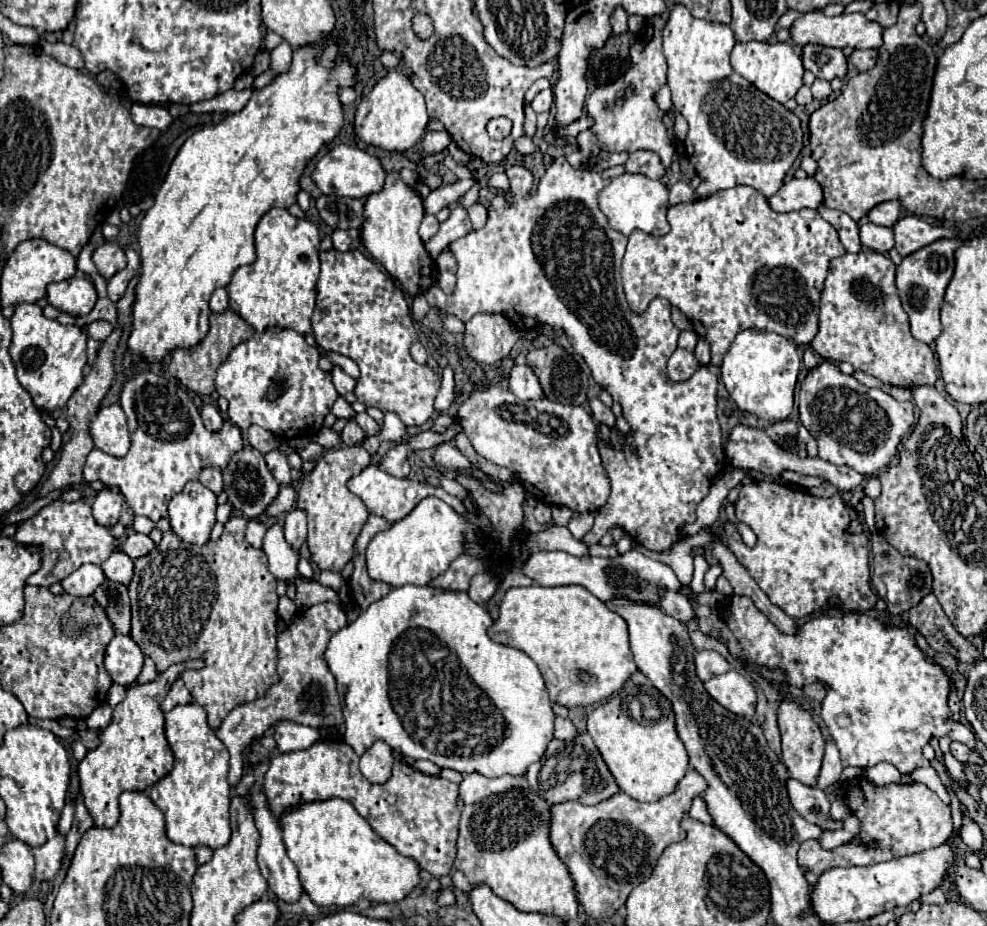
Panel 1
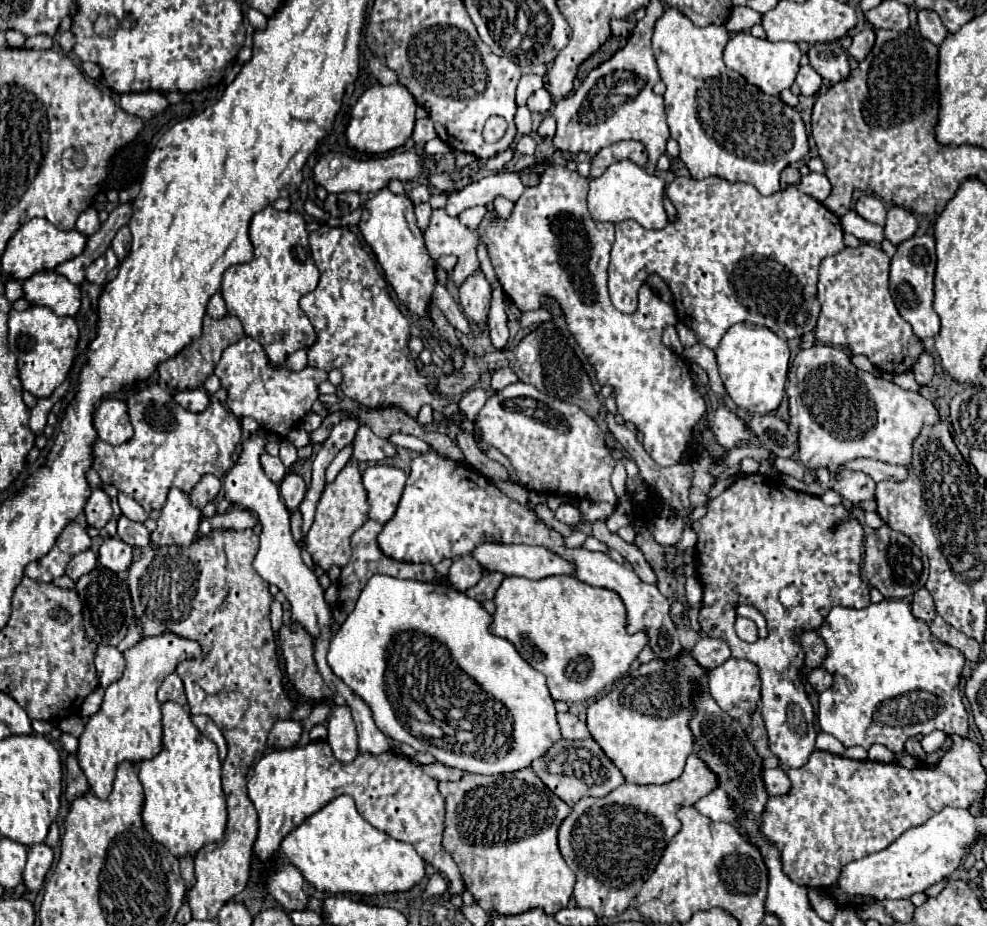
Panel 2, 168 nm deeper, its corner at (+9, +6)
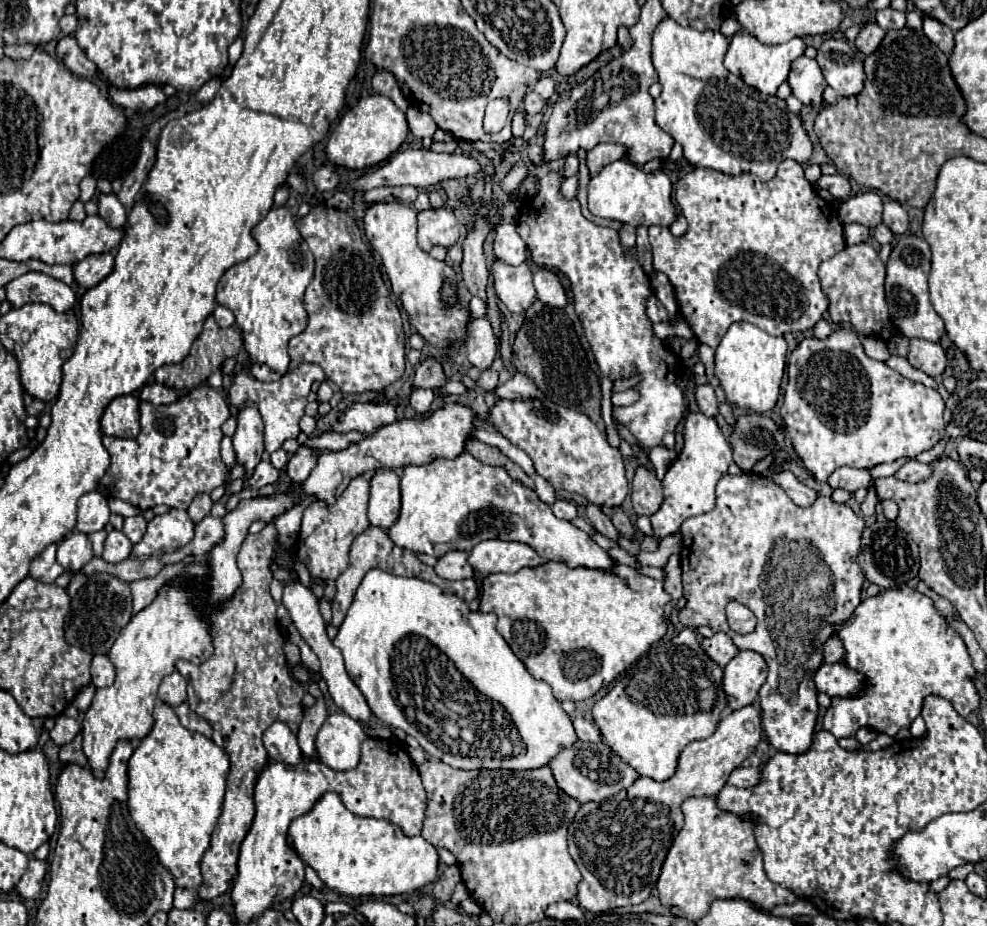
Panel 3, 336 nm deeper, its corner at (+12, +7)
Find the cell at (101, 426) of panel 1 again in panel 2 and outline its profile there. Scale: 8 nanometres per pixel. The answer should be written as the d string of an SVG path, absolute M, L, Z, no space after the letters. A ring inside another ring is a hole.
M118 398L102 400L94 412L94 428L98 432L98 438L112 446L128 442L134 430L128 418L126 402Z

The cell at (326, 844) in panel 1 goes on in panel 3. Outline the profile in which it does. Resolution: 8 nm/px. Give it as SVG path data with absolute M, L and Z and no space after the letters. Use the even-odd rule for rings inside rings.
M325 793L315 807L307 813L297 817L287 833L289 847L303 859L305 865L313 867L319 875L319 879L333 891L347 895L347 897L383 897L383 895L403 895L413 893L421 889L427 883L433 883L437 877L439 857L437 849L427 843L421 835L419 837L407 837L399 827L383 821L383 819L367 819L353 815L341 801L337 793Z

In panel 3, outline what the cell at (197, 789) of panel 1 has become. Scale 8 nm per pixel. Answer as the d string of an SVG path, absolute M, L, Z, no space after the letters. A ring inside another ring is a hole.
M159 703L153 711L155 727L133 751L127 767L129 775L129 813L139 831L157 851L159 861L173 873L177 887L197 889L201 883L201 857L211 845L211 835L217 825L223 807L223 795L229 773L229 759L211 739L185 729L179 723L177 713L171 705Z

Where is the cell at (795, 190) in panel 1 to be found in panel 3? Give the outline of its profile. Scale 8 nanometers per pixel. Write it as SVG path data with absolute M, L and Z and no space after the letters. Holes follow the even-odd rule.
M821 175L817 181L815 181L815 189L821 191L821 189L827 189L831 191L831 195L835 199L841 199L845 201L849 195L851 195L851 185L849 185L849 179L845 175Z

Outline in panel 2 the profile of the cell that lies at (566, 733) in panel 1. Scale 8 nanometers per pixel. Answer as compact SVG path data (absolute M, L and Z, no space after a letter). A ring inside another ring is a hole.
M570 712L558 714L558 724L560 724L560 730L562 730L562 738L570 738L570 740L590 738L586 722L580 722L578 716L574 716Z

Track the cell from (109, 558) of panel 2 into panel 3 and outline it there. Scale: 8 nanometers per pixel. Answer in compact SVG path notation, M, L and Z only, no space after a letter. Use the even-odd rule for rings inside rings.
M111 531L105 539L105 549L103 549L103 559L107 563L119 563L123 559L127 559L131 555L131 549L133 549L133 543L121 533L121 531Z

